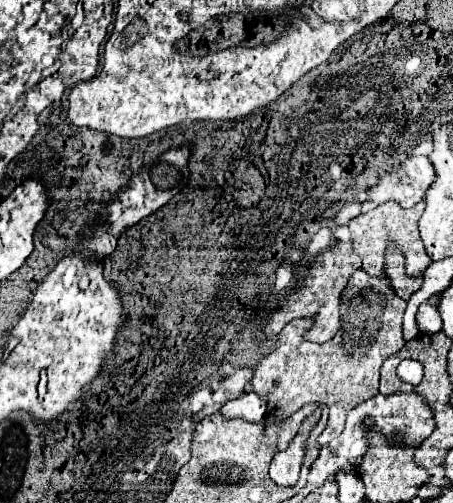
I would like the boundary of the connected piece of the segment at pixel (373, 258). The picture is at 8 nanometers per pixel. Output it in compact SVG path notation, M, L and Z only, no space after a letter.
M386 201L386 203L378 205L376 209L354 217L348 223L350 233L352 233L354 251L356 251L356 255L362 257L362 269L368 275L384 277L384 269L382 269L382 265L384 265L384 251L386 251L386 247L390 243L400 245L400 249L402 249L402 253L406 257L406 273L408 275L418 275L418 273L422 273L432 263L432 259L426 255L422 239L418 235L418 219L420 219L422 213L424 213L424 201L416 203L410 209L400 207L396 201Z

